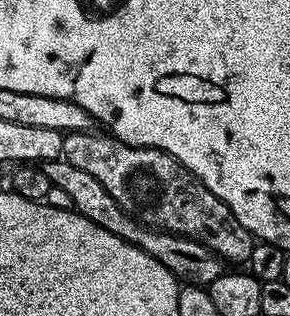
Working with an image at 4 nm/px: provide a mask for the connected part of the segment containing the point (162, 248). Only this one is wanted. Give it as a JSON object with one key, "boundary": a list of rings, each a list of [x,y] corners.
{"boundary":[[[63,157],[43,163],[42,169],[46,172],[46,177],[50,179],[52,186],[62,188],[62,192],[70,196],[72,209],[77,214],[86,216],[86,220],[94,220],[94,224],[106,228],[106,232],[114,232],[114,236],[154,256],[154,260],[161,262],[181,283],[207,288],[214,280],[218,280],[218,276],[226,273],[224,259],[219,258],[213,250],[206,248],[201,242],[193,238],[183,238],[181,234],[169,234],[166,230],[158,230],[136,221],[121,208],[118,200],[114,200],[114,196],[110,196],[110,192],[106,192],[106,188],[102,188],[102,184],[98,184],[98,180],[94,180],[94,176],[90,176],[90,172],[82,172],[82,168],[74,168],[74,164],[64,161]]]}

